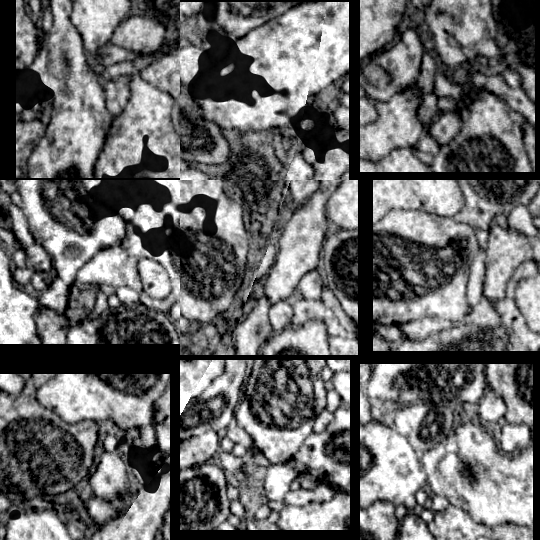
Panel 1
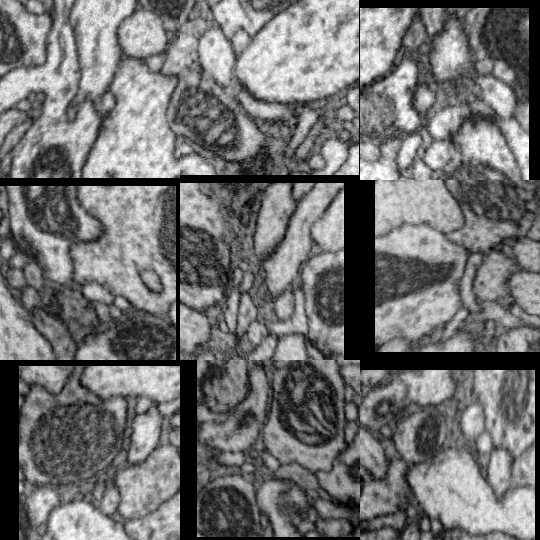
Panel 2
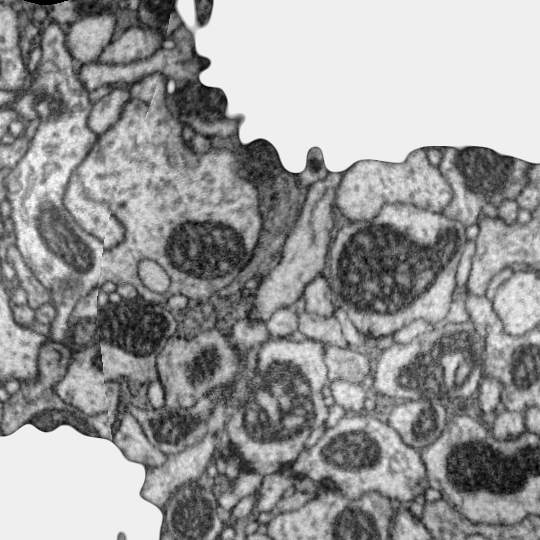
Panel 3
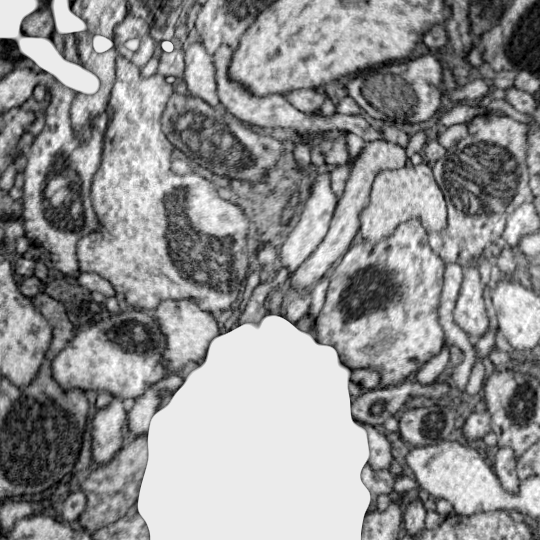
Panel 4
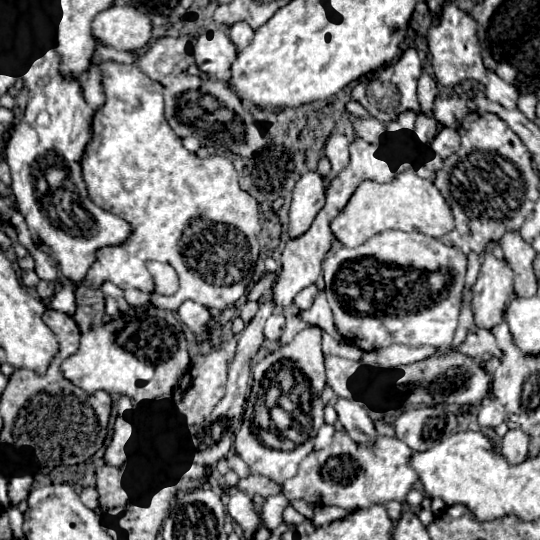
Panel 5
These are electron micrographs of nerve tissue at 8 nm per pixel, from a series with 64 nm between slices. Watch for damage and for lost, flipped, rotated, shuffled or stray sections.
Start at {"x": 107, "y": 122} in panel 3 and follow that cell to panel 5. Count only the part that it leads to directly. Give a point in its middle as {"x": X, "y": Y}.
{"x": 95, "y": 97}

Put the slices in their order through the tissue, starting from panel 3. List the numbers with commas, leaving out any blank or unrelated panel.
3, 1, 5, 2, 4

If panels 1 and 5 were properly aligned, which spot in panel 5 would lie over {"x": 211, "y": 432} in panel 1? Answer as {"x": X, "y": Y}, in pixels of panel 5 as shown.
{"x": 209, "y": 459}

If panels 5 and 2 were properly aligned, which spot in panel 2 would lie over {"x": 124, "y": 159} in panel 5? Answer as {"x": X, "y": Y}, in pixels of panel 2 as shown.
{"x": 118, "y": 157}

